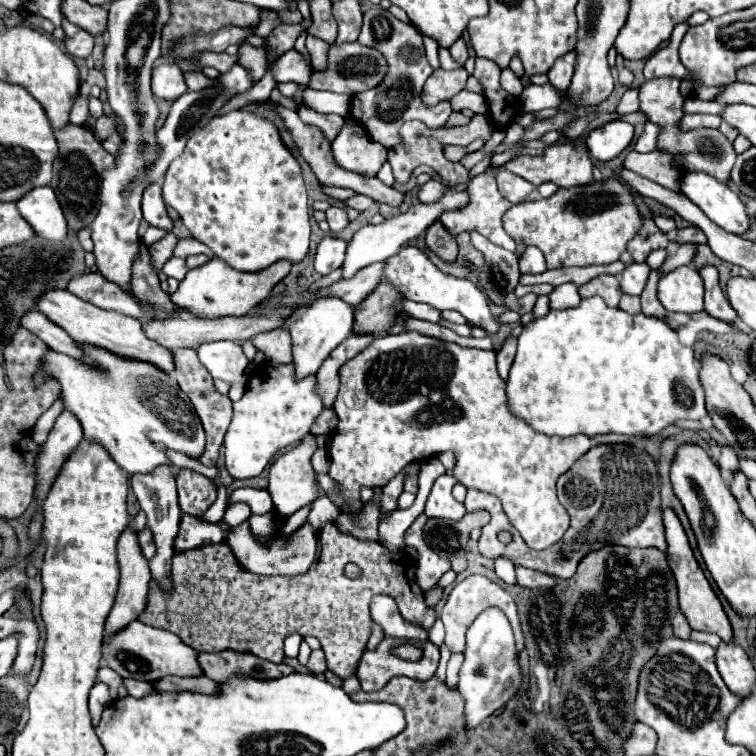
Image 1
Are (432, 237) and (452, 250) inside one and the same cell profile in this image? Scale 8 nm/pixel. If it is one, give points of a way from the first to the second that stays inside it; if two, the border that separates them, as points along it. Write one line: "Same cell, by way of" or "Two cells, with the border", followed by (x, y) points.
Same cell, by way of (439, 250)

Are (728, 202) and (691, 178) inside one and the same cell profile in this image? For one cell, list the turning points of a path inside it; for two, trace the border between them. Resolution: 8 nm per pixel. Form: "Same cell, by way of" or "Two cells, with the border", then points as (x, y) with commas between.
Same cell, by way of (726, 206)

